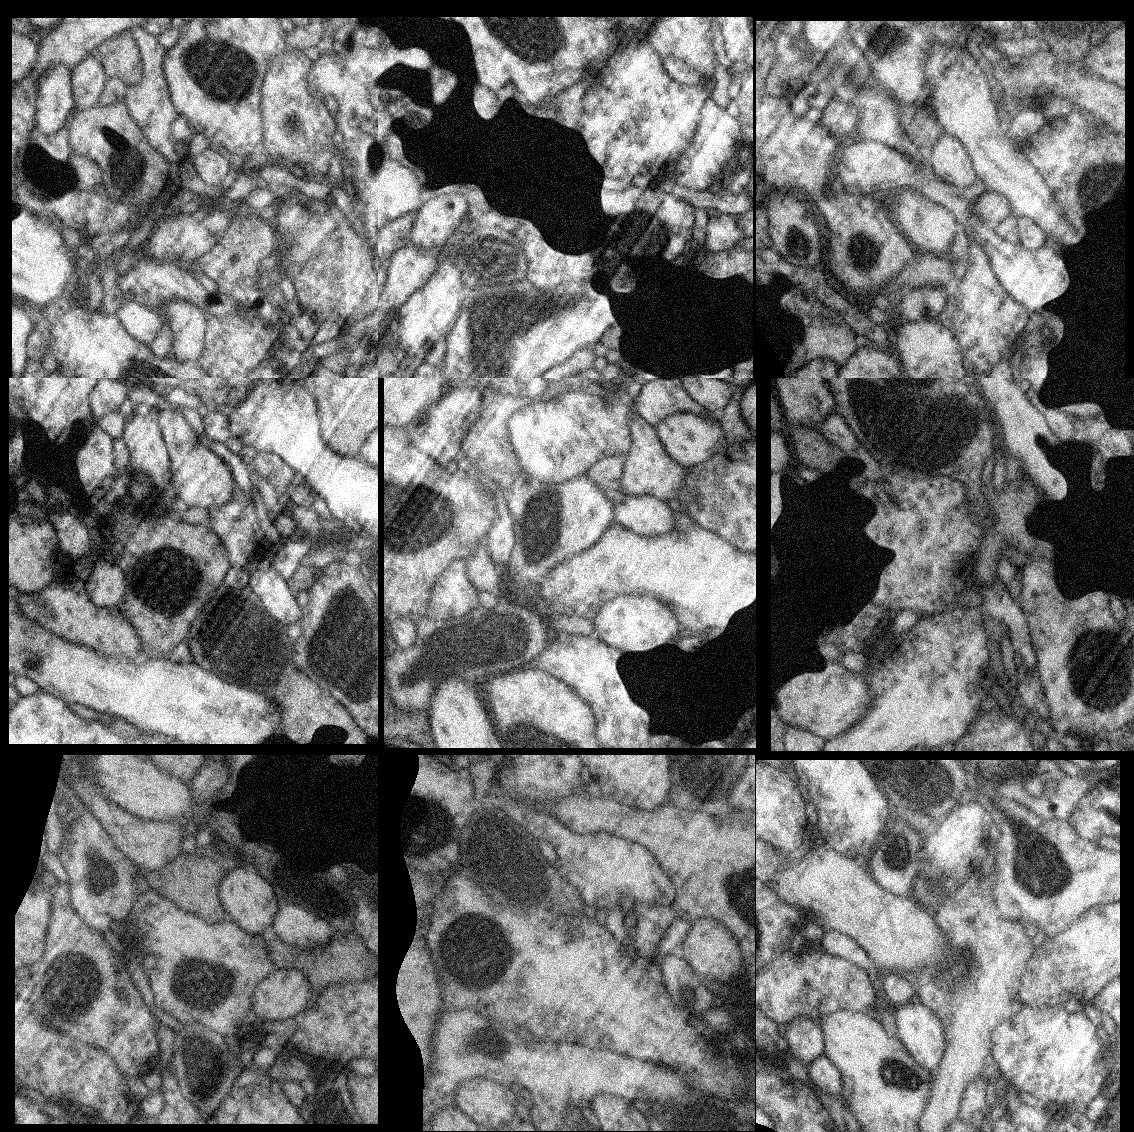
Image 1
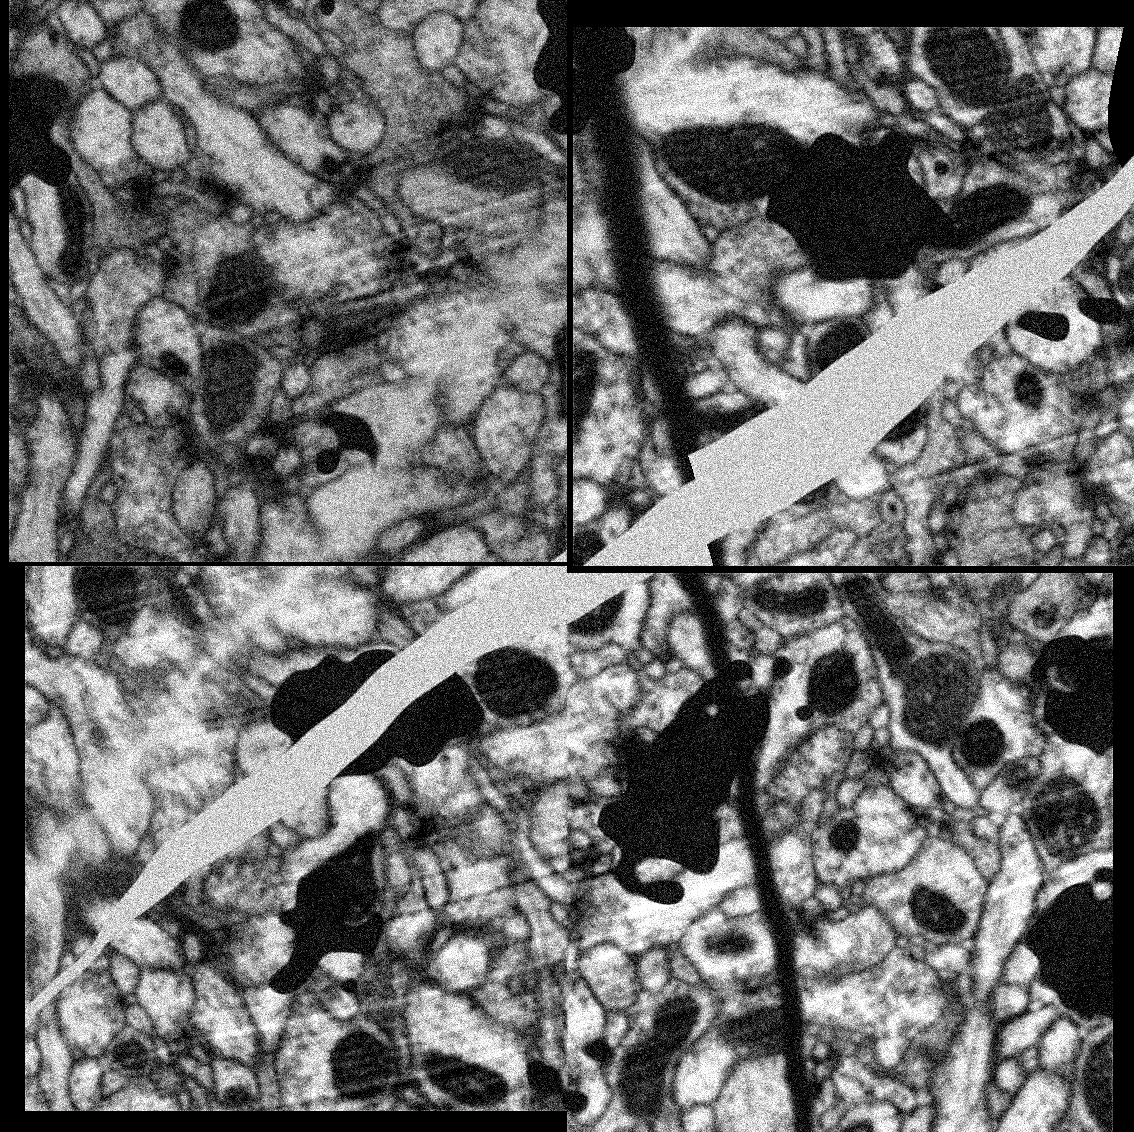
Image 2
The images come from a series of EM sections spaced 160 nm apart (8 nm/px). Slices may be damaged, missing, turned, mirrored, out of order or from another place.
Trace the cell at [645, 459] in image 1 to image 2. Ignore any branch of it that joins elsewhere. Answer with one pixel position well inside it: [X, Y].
[505, 423]

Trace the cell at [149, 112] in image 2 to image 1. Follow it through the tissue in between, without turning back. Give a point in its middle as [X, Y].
[280, 997]

